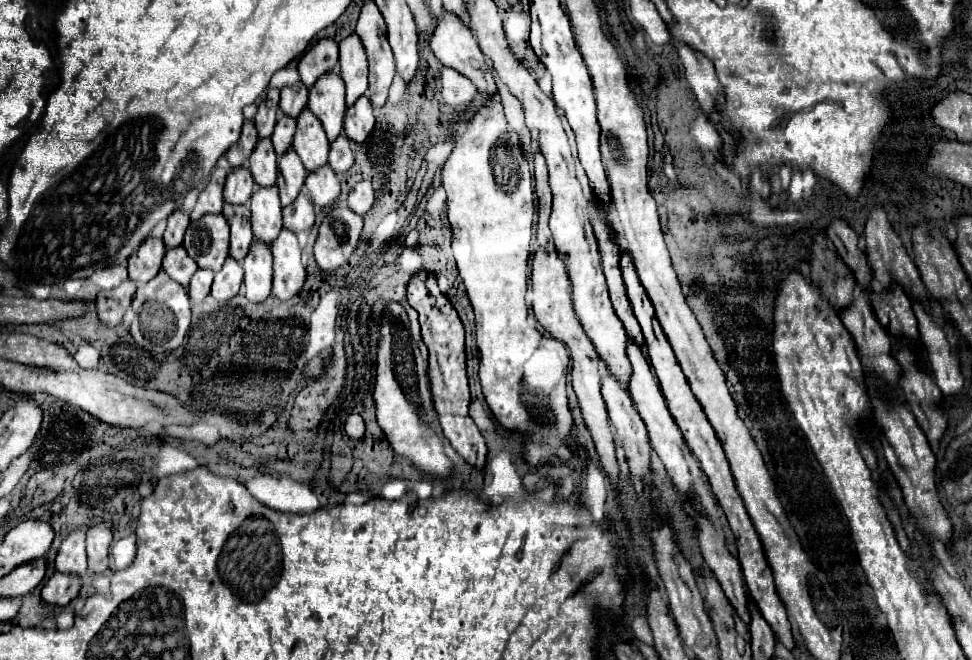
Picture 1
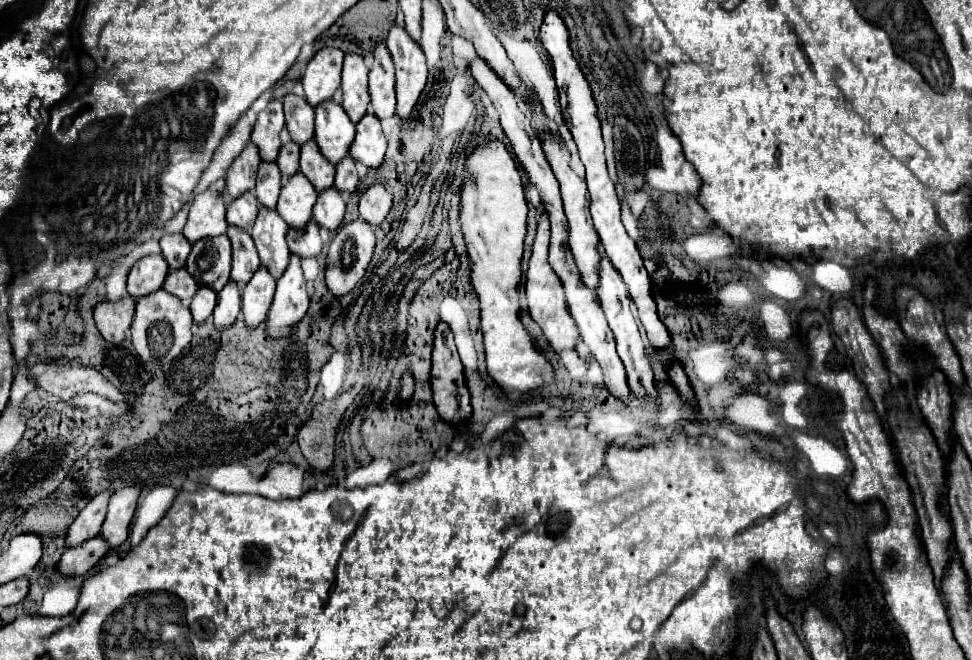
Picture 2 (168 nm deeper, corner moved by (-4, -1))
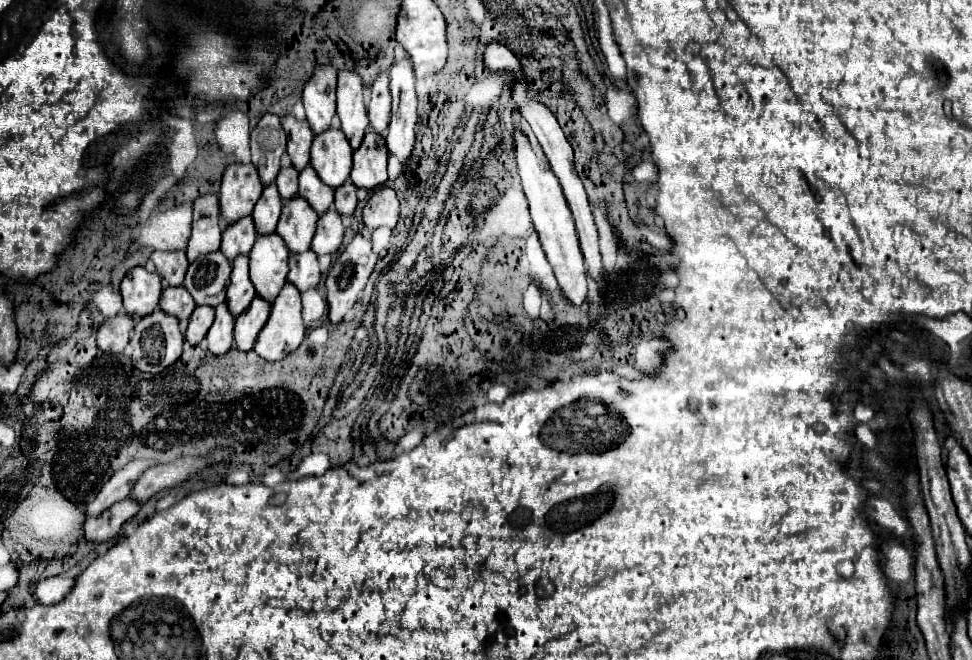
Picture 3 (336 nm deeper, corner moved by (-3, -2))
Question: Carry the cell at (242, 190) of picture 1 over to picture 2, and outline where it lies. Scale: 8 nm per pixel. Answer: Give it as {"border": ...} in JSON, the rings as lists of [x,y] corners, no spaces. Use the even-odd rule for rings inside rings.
{"border":[[[248,191],[248,195],[242,195],[240,199],[232,201],[232,205],[226,211],[226,221],[228,221],[228,225],[248,231],[258,215],[258,209],[260,209],[258,199],[254,197],[252,191]]]}

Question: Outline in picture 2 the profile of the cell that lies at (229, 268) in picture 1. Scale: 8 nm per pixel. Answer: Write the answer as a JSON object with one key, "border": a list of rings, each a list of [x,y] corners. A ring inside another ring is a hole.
{"border":[[[226,283],[224,291],[218,295],[218,303],[214,309],[214,329],[224,331],[232,327],[232,323],[238,319],[240,313],[240,289],[236,283]]]}

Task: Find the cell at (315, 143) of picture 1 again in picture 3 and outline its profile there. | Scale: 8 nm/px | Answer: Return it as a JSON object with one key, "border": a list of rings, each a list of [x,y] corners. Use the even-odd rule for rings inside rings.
{"border":[[[311,166],[303,168],[299,174],[299,194],[315,208],[319,216],[333,204],[333,188],[327,188],[327,184],[319,180],[317,172]]]}

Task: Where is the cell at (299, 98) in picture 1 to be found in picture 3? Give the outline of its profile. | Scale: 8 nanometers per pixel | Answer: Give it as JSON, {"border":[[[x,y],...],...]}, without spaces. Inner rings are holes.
{"border":[[[285,114],[281,118],[283,130],[287,132],[287,152],[297,170],[303,170],[309,164],[309,148],[313,142],[311,126],[307,120],[297,120],[291,114]]]}

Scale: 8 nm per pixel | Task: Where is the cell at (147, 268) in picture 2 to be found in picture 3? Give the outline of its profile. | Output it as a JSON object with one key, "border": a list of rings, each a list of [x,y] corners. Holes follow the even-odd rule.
{"border":[[[135,266],[121,280],[121,294],[127,314],[133,318],[151,314],[159,304],[161,276],[157,272],[149,272],[143,266]]]}

